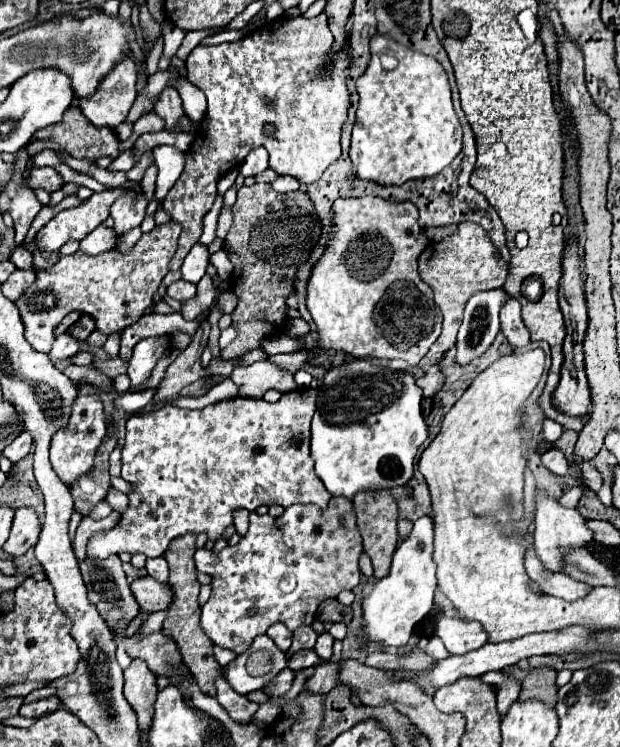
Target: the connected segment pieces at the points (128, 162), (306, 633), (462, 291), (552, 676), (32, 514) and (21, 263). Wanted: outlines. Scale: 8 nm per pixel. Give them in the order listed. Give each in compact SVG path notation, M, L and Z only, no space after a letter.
M132 149L120 153L112 163L110 163L110 171L130 171L134 167L134 159L132 159Z
M303 625L293 633L292 645L286 652L287 659L296 651L301 649L312 649L315 646L318 634L310 627L310 625Z
M464 221L458 223L458 229L452 235L448 235L438 243L430 243L424 249L424 253L418 259L418 269L420 269L420 277L434 289L434 301L442 309L442 317L444 317L440 337L420 361L420 367L428 371L434 365L438 365L442 357L456 345L458 327L462 323L462 313L468 299L478 291L502 287L508 277L508 263L502 257L498 257L494 243L478 223Z
M538 667L530 669L528 675L522 681L522 693L520 701L526 699L538 699L544 701L546 705L556 705L556 695L558 695L558 685L556 685L556 669L552 667Z
M20 507L16 509L10 537L2 549L14 557L24 555L30 547L36 545L38 535L40 535L40 523L38 523L36 511L28 507Z
M16 247L14 253L10 255L10 261L18 267L18 269L32 269L32 253L24 247Z

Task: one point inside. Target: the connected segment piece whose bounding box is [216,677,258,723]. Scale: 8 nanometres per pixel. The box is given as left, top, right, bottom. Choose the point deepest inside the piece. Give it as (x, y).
(240, 708)

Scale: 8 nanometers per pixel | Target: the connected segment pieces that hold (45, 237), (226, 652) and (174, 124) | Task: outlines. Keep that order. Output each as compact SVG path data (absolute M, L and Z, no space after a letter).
M124 189L94 193L86 203L58 213L48 225L36 233L36 245L40 251L60 251L60 247L72 239L82 241L98 225L108 219L108 211L116 197Z
M214 647L214 653L216 653L216 661L222 665L222 667L226 667L230 661L234 661L238 655L234 653L234 651L230 651L230 649L222 649L222 647Z
M166 87L162 91L162 95L154 107L154 113L164 119L168 131L180 131L178 121L184 117L184 109L182 109L182 99L174 87Z

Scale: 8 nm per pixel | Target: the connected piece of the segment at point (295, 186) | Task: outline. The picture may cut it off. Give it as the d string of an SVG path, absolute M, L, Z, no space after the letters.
M278 177L276 181L270 183L278 193L286 193L286 191L298 191L300 189L300 181L292 179L292 177Z

